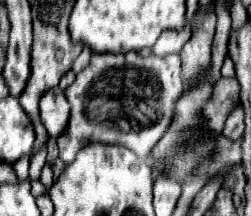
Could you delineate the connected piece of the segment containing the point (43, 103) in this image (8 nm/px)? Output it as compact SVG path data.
M58 89L48 91L40 97L40 119L48 131L50 137L58 137L66 125L68 125L68 101L64 97L64 93L60 93Z

